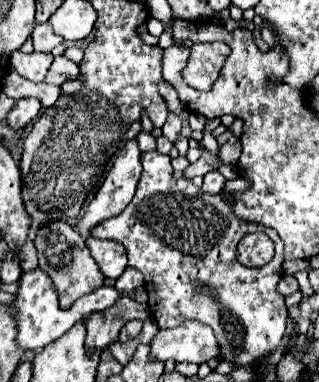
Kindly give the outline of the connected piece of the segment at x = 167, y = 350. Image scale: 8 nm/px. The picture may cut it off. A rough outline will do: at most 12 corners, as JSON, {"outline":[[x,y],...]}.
{"outline":[[188,320],[158,330],[152,360],[202,364],[218,356],[214,332]]}

